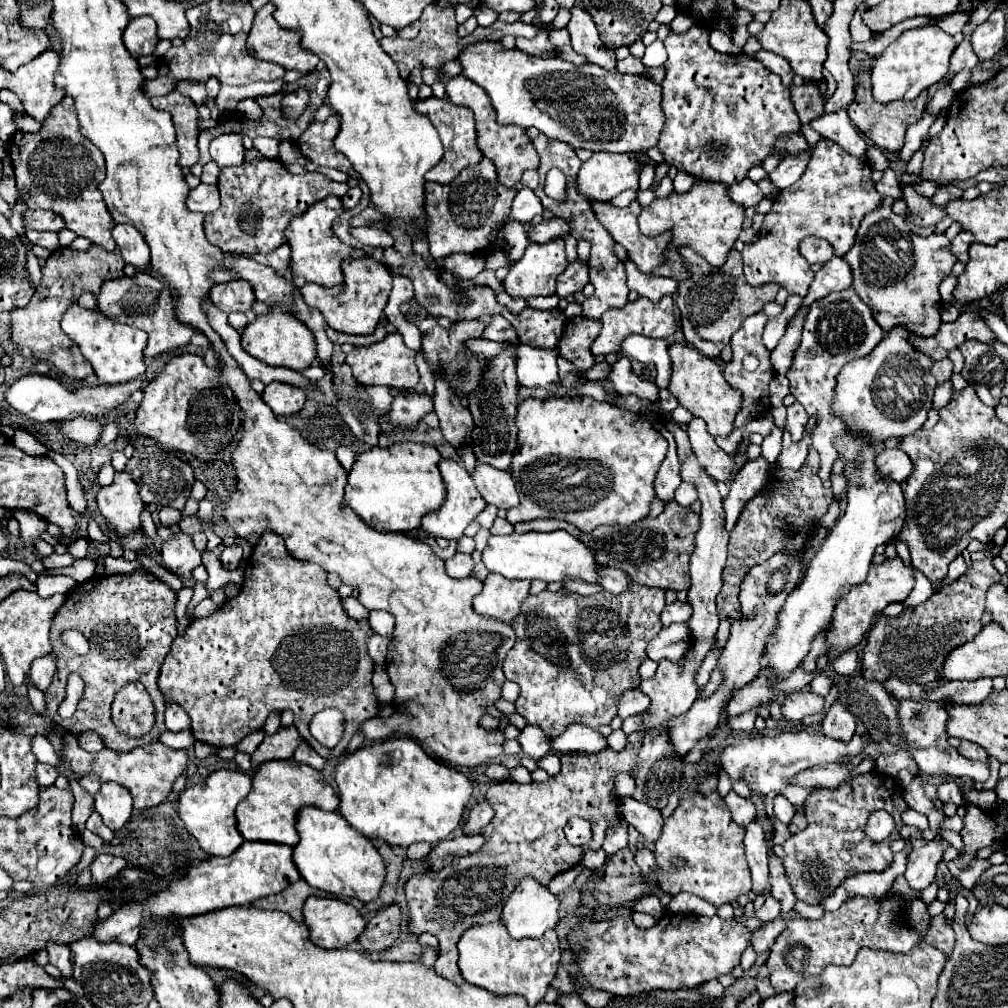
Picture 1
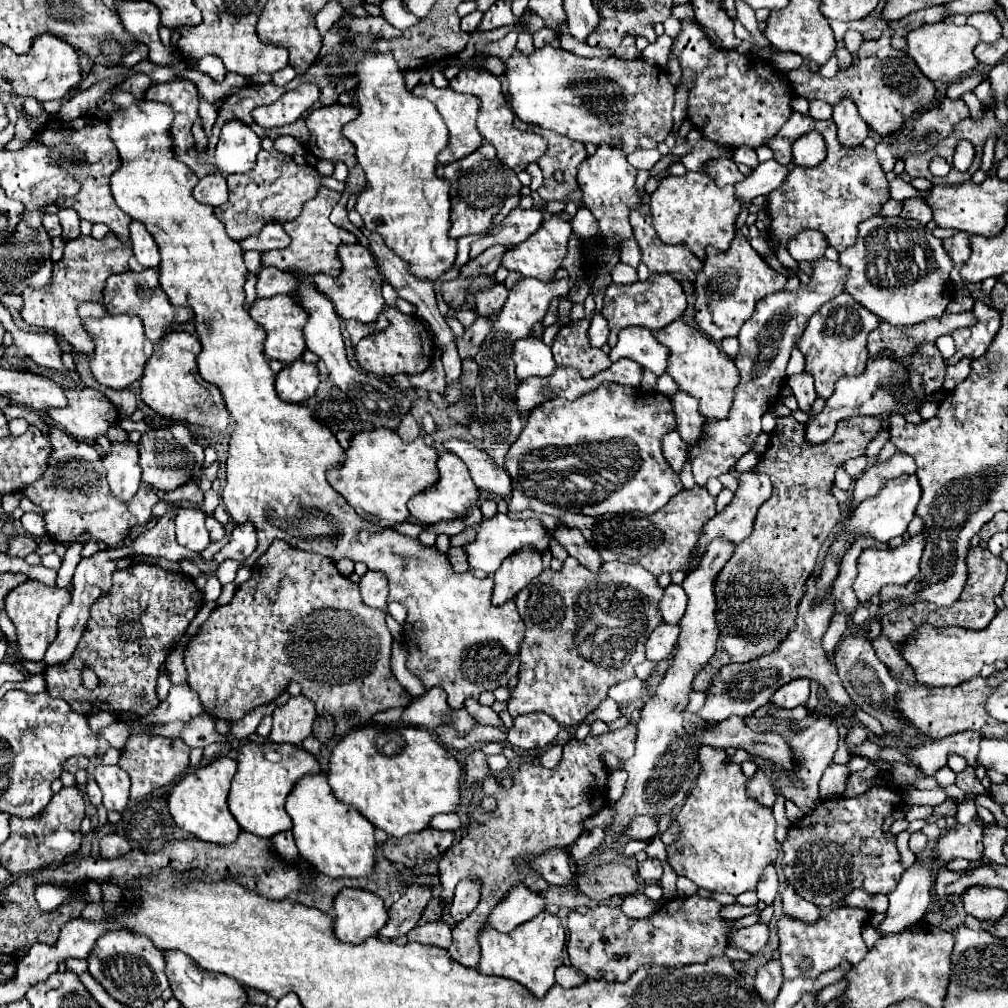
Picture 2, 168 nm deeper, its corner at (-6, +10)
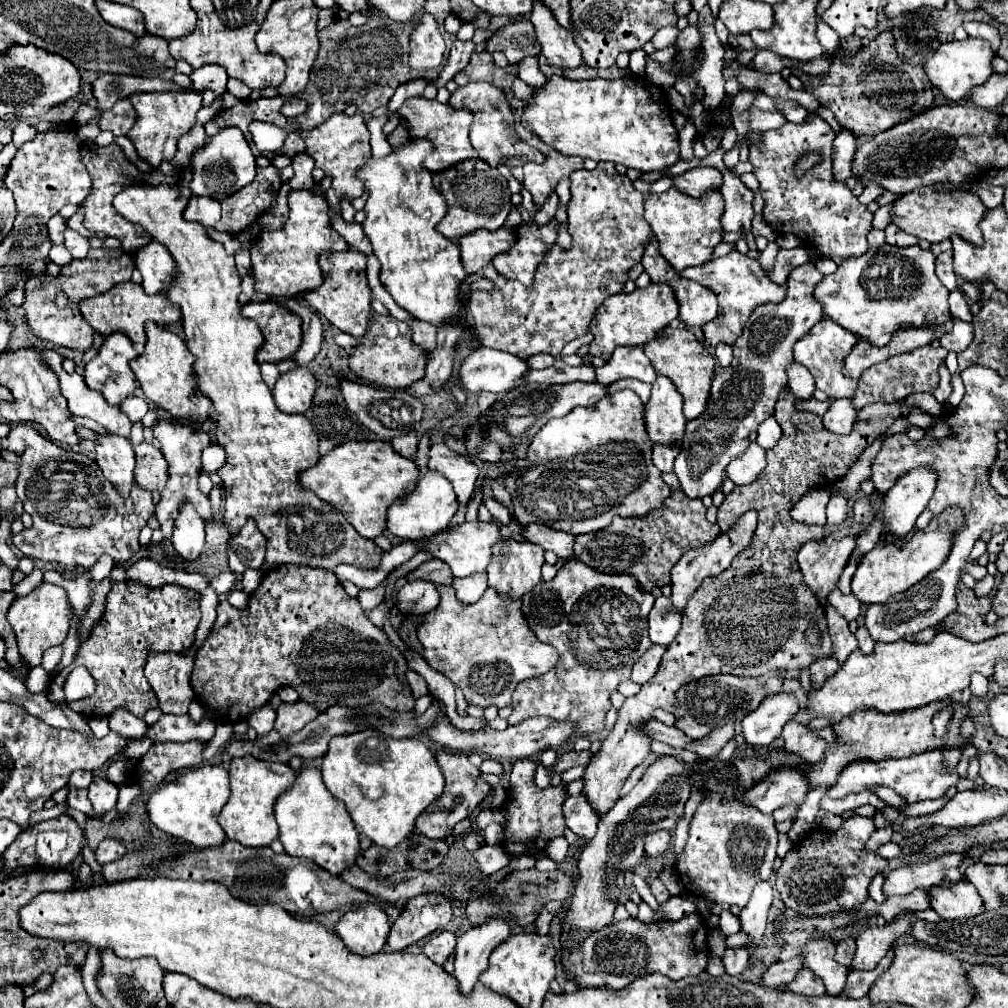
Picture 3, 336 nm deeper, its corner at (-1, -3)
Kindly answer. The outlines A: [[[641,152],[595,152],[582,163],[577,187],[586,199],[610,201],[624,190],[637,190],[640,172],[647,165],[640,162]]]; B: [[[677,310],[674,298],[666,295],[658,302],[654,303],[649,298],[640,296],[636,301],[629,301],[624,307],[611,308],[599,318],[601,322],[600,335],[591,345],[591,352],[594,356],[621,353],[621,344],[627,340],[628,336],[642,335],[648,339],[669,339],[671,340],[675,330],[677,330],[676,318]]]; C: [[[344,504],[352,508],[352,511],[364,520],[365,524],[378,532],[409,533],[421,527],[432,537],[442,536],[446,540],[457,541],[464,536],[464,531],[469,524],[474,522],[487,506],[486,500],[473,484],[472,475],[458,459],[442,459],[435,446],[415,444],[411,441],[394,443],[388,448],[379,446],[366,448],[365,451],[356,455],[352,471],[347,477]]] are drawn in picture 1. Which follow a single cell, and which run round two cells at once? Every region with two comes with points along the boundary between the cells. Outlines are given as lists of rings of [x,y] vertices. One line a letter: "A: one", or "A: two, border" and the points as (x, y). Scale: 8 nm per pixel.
A: one
B: one
C: two, border (442, 459), (438, 468), (446, 494), (443, 502), (420, 521), (421, 526)

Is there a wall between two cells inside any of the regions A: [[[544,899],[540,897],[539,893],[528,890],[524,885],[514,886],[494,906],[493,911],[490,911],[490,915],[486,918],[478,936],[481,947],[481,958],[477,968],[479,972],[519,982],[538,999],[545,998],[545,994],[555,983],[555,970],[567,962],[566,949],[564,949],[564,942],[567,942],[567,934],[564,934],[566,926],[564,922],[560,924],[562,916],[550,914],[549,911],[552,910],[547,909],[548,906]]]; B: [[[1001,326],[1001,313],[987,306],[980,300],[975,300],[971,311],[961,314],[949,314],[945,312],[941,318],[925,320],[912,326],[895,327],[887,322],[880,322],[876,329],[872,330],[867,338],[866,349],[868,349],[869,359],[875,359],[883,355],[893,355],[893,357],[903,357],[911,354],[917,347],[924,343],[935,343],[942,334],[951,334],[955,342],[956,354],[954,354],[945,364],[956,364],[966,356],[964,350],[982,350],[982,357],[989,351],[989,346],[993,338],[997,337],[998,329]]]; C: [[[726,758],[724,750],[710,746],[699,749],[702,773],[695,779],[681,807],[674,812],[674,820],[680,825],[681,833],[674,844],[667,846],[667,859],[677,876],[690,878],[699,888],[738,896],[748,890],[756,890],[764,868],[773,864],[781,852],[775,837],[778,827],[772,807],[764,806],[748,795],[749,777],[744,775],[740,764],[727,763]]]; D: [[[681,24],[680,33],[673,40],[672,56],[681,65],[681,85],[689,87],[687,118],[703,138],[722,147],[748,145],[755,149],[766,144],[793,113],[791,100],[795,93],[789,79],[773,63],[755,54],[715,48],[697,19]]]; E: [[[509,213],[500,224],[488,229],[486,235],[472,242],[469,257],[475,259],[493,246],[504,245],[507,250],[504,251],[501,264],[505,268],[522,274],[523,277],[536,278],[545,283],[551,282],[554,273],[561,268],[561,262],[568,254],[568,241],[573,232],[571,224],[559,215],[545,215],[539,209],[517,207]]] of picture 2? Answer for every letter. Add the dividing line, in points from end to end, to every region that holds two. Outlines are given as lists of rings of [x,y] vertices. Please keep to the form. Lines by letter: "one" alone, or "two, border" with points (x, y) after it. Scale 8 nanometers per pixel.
A: two, border (547, 909), (523, 924), (516, 925), (508, 933), (502, 933), (489, 926), (483, 927)
B: two, border (970, 311), (976, 319), (974, 323), (954, 329), (950, 333)
C: one
D: one
E: two, border (545, 215), (539, 226), (530, 235), (522, 241), (507, 247)

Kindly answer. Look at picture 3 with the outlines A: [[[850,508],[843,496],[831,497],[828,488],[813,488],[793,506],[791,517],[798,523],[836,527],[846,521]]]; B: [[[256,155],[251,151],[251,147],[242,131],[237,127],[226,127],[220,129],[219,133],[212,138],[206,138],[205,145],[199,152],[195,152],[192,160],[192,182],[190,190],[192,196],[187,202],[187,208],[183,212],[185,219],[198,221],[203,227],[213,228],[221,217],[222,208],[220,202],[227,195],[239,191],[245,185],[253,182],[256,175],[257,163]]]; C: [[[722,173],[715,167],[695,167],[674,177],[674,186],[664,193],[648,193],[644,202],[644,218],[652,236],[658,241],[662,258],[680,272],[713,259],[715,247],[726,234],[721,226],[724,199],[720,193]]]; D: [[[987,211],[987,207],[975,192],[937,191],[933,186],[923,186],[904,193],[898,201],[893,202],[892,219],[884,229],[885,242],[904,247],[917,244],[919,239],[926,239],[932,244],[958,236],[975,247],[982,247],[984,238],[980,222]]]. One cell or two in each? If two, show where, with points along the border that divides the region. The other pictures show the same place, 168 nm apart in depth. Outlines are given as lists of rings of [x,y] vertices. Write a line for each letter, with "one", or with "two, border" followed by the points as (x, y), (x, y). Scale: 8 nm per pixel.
A: two, border (830, 496), (825, 506), (825, 523), (827, 525)
B: two, border (192, 195), (208, 195), (220, 201)
C: two, border (674, 186), (694, 197), (699, 197), (712, 190), (719, 190)
D: two, border (891, 222), (896, 223), (903, 230), (913, 234), (918, 239)

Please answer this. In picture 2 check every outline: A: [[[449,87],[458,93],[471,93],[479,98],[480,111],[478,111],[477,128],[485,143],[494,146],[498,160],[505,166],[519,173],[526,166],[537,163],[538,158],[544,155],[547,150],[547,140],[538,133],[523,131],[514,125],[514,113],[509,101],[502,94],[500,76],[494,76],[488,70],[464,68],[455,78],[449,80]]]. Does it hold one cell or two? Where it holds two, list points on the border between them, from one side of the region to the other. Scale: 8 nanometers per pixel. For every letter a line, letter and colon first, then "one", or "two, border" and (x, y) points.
A: one

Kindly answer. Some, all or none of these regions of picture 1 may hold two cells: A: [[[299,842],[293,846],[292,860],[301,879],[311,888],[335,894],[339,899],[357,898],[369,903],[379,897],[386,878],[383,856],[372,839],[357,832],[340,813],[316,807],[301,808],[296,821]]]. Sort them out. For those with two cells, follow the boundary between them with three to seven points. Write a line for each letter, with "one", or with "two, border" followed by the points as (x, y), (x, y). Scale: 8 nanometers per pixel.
A: one

